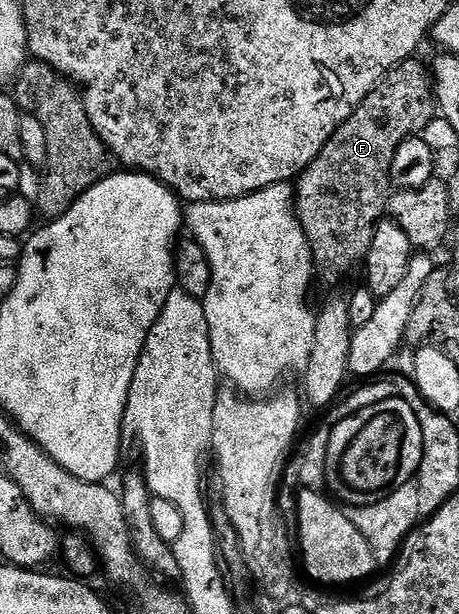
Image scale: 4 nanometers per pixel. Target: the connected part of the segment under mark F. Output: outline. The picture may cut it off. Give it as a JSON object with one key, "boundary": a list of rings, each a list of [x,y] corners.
{"boundary":[[[418,58],[405,60],[403,64],[398,64],[395,68],[385,76],[382,81],[375,86],[364,98],[364,102],[360,102],[358,109],[347,118],[345,122],[336,130],[336,134],[332,134],[332,138],[328,138],[328,142],[320,150],[320,154],[314,159],[308,167],[302,171],[301,176],[297,177],[296,187],[294,189],[294,215],[297,216],[300,226],[304,230],[304,234],[308,238],[310,248],[314,251],[314,266],[326,280],[338,280],[341,276],[349,274],[353,268],[361,269],[366,263],[366,255],[368,254],[368,246],[372,246],[372,234],[374,227],[378,221],[387,215],[386,202],[390,198],[392,185],[390,183],[390,163],[396,154],[396,150],[411,136],[422,133],[428,126],[428,122],[432,122],[436,118],[436,97],[434,94],[434,81],[431,73],[424,65],[418,61]]]}

